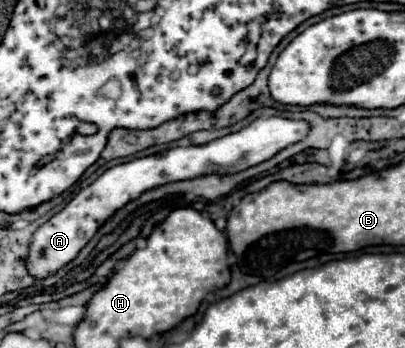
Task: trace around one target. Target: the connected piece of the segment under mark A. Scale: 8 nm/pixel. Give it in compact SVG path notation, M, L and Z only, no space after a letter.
M260 117L242 131L230 133L208 145L174 147L160 155L140 157L106 169L92 185L82 189L60 213L56 213L34 233L28 249L28 259L24 263L28 275L34 279L46 279L54 275L58 269L62 269L66 263L74 261L78 253L86 247L86 243L98 233L98 229L116 215L116 211L120 211L126 203L138 199L148 189L156 189L172 181L204 177L212 173L228 173L228 175L240 173L248 167L254 167L274 157L278 151L286 149L288 145L304 139L308 129L310 127L306 121L292 121L284 117Z

